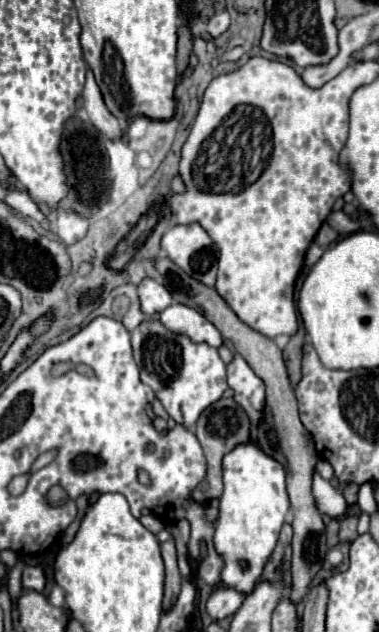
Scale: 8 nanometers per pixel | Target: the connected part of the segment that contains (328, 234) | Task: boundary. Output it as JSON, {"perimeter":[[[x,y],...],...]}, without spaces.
{"perimeter":[[[324,223],[318,231],[315,241],[320,246],[328,246],[338,239],[338,233],[327,223]]]}

